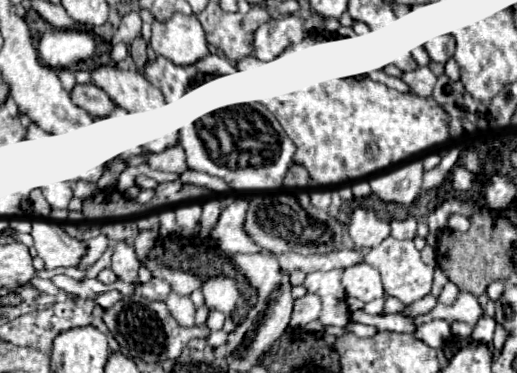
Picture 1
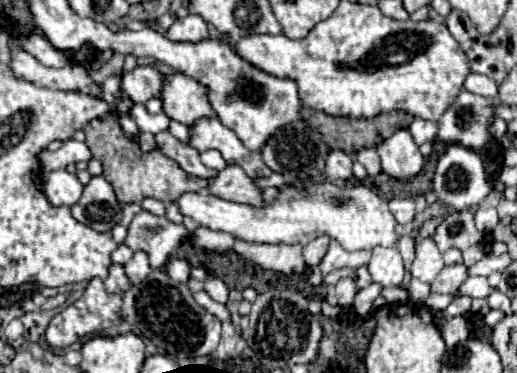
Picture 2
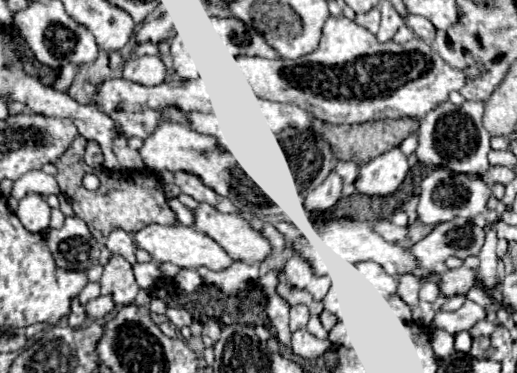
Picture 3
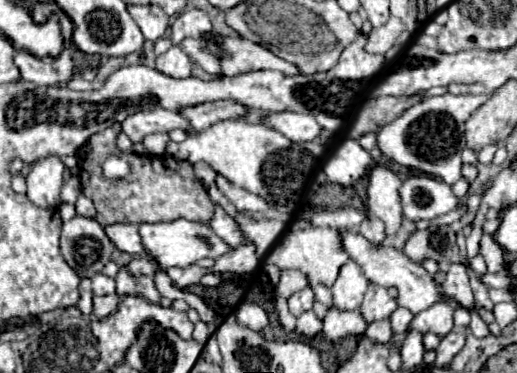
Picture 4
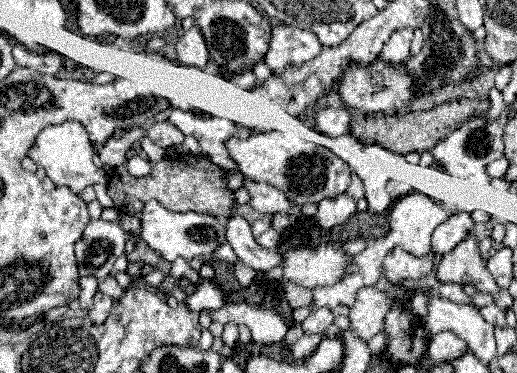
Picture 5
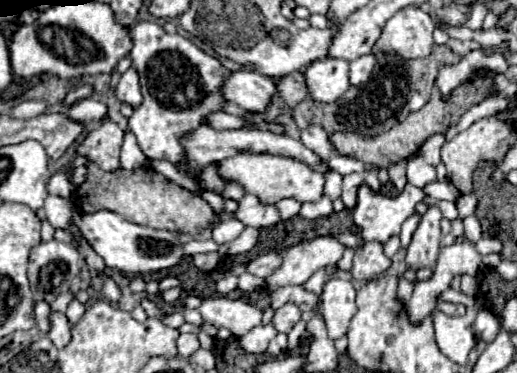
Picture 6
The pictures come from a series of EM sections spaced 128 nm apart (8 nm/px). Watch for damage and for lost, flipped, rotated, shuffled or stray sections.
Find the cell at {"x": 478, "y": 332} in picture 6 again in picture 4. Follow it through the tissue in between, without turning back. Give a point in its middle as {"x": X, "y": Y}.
{"x": 457, "y": 288}

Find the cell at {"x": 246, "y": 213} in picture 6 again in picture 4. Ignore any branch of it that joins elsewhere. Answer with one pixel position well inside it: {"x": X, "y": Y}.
{"x": 251, "y": 203}

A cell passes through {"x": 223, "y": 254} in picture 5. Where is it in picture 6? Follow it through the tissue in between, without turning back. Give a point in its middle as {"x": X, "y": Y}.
{"x": 205, "y": 261}

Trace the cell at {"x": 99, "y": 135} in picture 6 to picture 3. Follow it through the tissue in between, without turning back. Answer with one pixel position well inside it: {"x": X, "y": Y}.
{"x": 130, "y": 159}

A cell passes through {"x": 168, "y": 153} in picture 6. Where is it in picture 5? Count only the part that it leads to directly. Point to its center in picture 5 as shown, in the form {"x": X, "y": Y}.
{"x": 238, "y": 38}

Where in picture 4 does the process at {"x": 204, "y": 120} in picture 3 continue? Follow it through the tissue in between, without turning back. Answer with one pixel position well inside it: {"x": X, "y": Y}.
{"x": 300, "y": 129}

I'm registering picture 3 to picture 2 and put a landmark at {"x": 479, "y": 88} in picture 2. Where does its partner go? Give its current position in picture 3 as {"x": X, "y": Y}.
{"x": 464, "y": 107}

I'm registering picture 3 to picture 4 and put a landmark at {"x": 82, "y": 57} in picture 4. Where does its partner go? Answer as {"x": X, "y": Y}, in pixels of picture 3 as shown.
{"x": 38, "y": 74}

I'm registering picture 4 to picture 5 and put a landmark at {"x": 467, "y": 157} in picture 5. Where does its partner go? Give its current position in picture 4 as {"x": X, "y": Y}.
{"x": 421, "y": 150}

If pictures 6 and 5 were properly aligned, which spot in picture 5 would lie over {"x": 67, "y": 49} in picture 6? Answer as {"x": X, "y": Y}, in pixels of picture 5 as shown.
{"x": 125, "y": 8}

